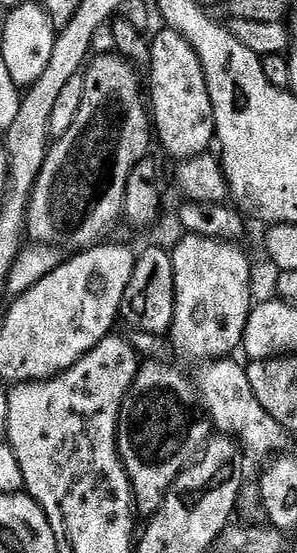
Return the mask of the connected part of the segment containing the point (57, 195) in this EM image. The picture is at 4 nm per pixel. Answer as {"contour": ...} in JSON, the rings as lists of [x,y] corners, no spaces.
{"contour":[[[120,54],[93,56],[84,69],[85,89],[79,114],[71,122],[71,130],[60,133],[50,147],[43,162],[43,170],[33,187],[29,199],[27,236],[34,244],[49,244],[62,250],[84,250],[104,241],[113,223],[122,219],[125,211],[127,178],[140,160],[149,152],[151,112],[147,100],[141,97],[141,84],[137,81],[138,69]]]}

